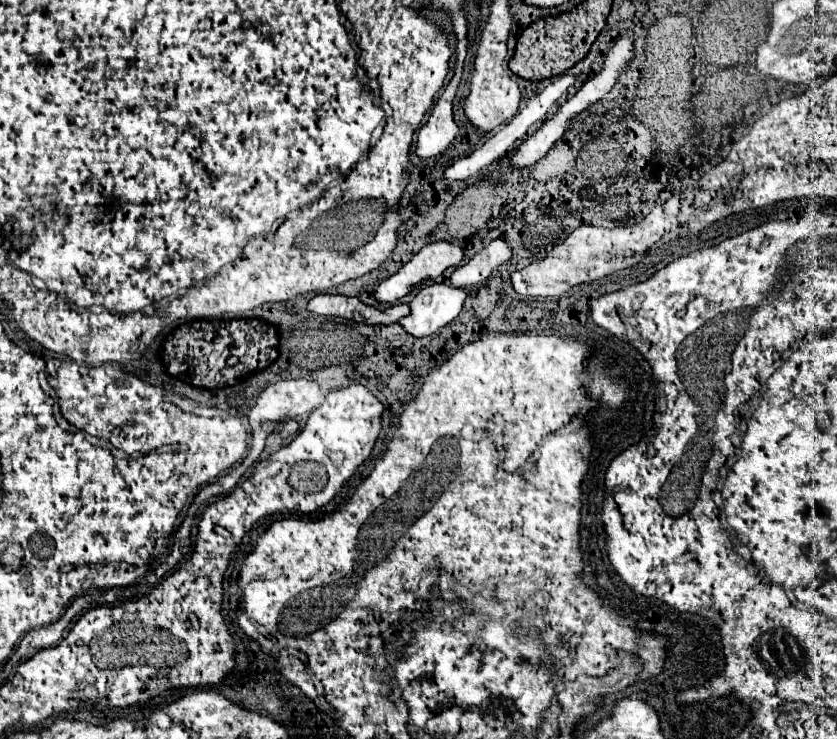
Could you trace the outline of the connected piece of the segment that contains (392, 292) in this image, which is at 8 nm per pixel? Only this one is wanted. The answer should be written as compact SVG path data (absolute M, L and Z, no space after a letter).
M430 242L410 262L406 262L396 274L382 280L374 296L380 302L398 302L412 286L440 278L448 268L456 268L464 258L464 248L454 242Z

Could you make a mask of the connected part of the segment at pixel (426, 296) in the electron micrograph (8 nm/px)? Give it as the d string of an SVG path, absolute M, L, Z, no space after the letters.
M444 282L424 286L410 302L410 314L400 318L400 324L412 336L430 336L458 316L464 300L462 288Z

